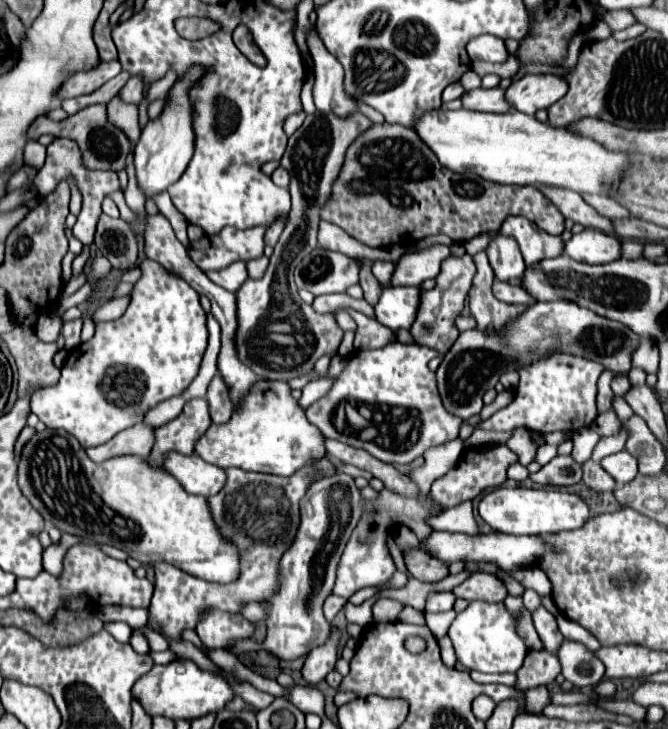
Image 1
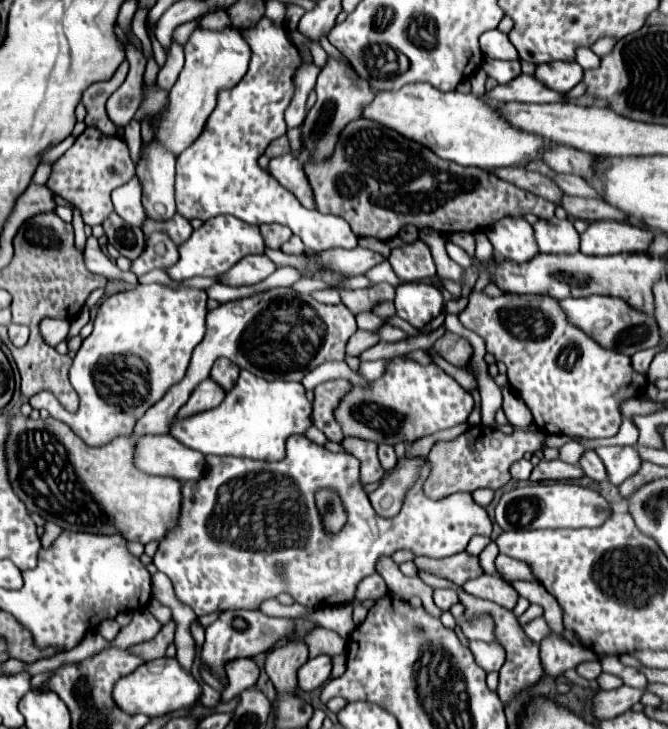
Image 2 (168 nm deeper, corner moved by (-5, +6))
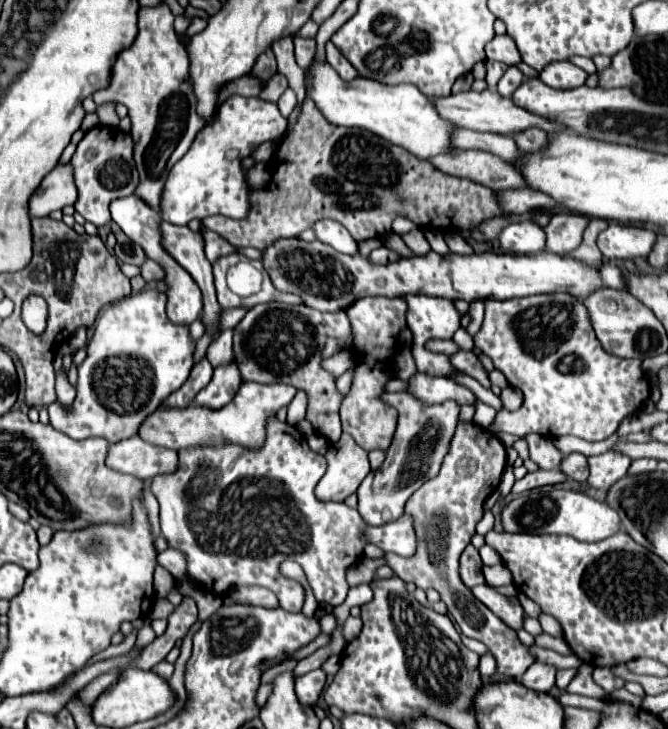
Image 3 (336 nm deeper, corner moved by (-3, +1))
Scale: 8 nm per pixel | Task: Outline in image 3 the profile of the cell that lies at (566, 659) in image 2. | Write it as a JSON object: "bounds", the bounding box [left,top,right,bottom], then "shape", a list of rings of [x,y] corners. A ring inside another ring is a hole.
{"bounds":[521,663,557,693],"shape":[[[533,663],[525,673],[521,683],[527,689],[533,689],[537,693],[547,693],[553,685],[555,685],[555,673],[557,669],[551,665],[543,665],[543,663]]]}

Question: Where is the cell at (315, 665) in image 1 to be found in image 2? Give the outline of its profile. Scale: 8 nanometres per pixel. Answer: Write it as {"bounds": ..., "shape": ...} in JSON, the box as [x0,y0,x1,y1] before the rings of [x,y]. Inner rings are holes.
{"bounds":[297,654,333,692],"shape":[[[327,654],[317,656],[313,660],[307,660],[297,672],[299,688],[309,692],[309,690],[315,690],[315,688],[323,686],[331,676],[331,668],[333,668],[331,656],[327,656]]]}

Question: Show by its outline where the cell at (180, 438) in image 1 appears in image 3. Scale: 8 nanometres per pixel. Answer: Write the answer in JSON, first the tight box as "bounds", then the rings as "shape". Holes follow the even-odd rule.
{"bounds":[195,361,243,409],"shape":[[[235,361],[227,365],[219,365],[213,371],[211,383],[205,389],[201,389],[201,393],[195,397],[195,403],[207,409],[221,409],[235,397],[241,383],[243,383],[243,377]]]}

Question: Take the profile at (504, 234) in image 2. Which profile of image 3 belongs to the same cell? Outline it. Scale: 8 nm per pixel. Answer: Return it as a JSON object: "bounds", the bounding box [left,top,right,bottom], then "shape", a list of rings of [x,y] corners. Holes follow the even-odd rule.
{"bounds":[497,221,545,255],"shape":[[[519,221],[511,227],[505,227],[497,241],[503,249],[517,255],[539,253],[545,249],[545,231],[537,221]]]}

